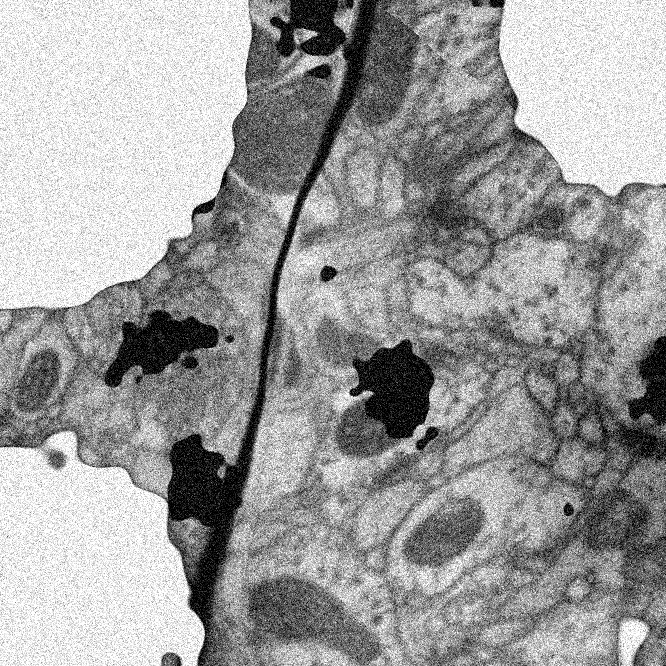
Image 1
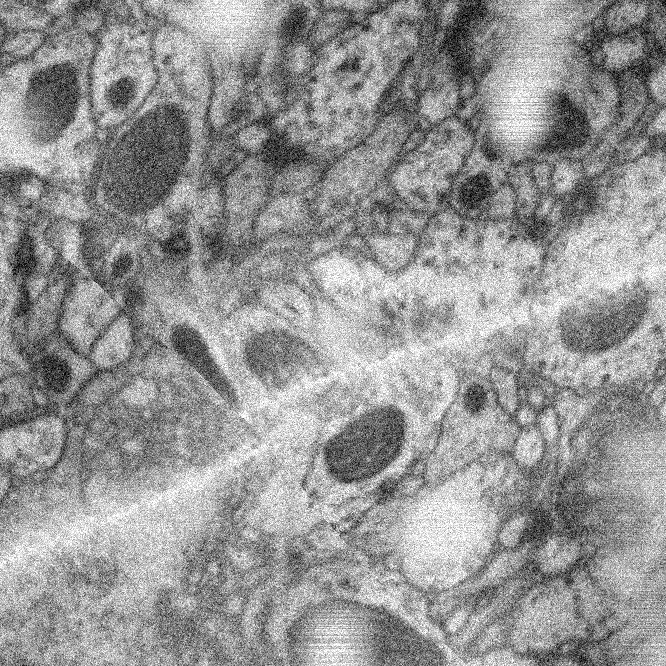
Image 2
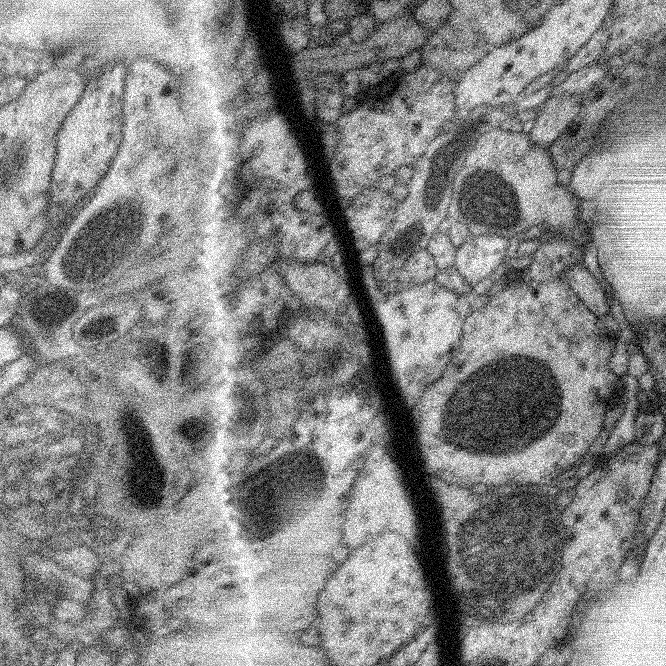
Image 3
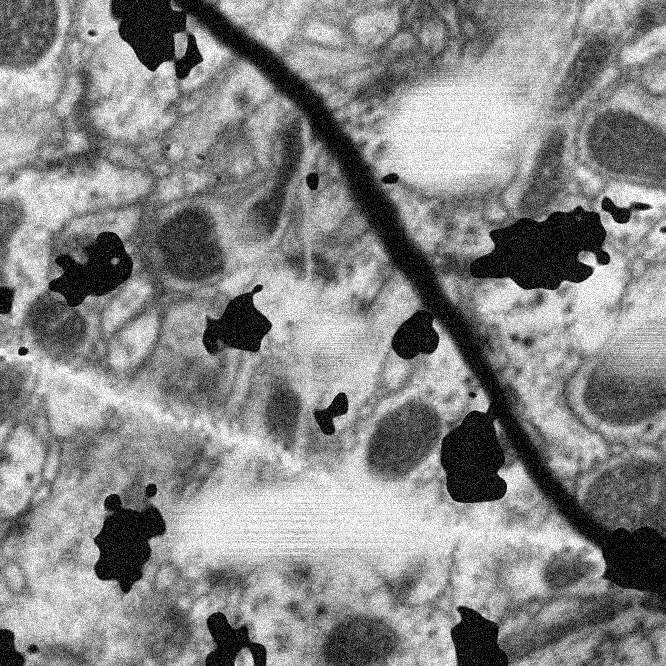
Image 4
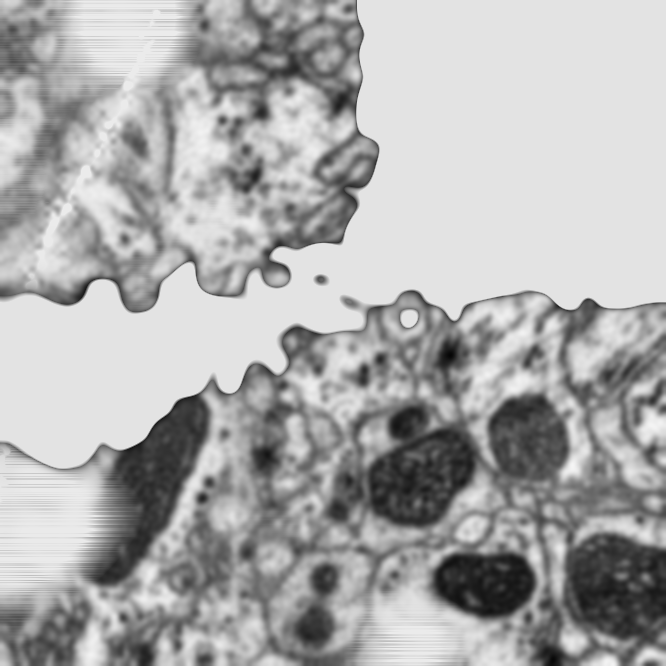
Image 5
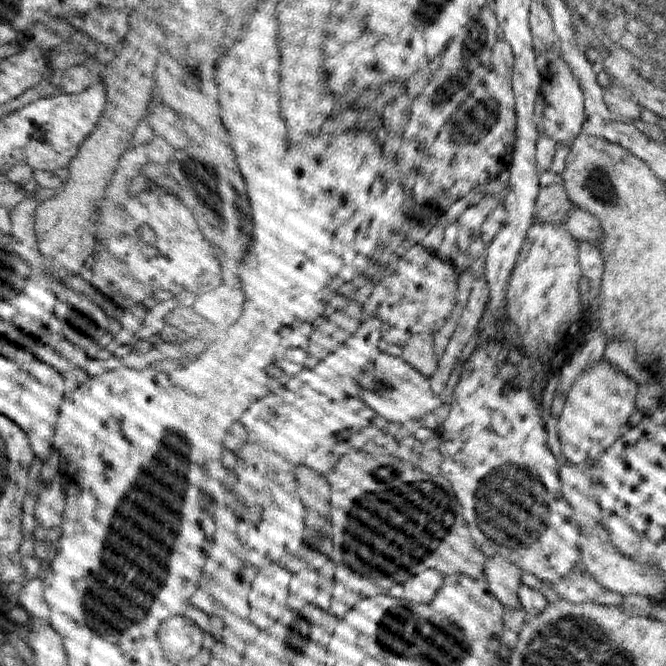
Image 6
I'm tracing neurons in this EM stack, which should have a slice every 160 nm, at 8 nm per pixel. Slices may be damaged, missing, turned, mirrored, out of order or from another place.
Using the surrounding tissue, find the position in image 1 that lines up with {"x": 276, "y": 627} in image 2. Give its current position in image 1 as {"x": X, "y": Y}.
{"x": 236, "y": 585}

